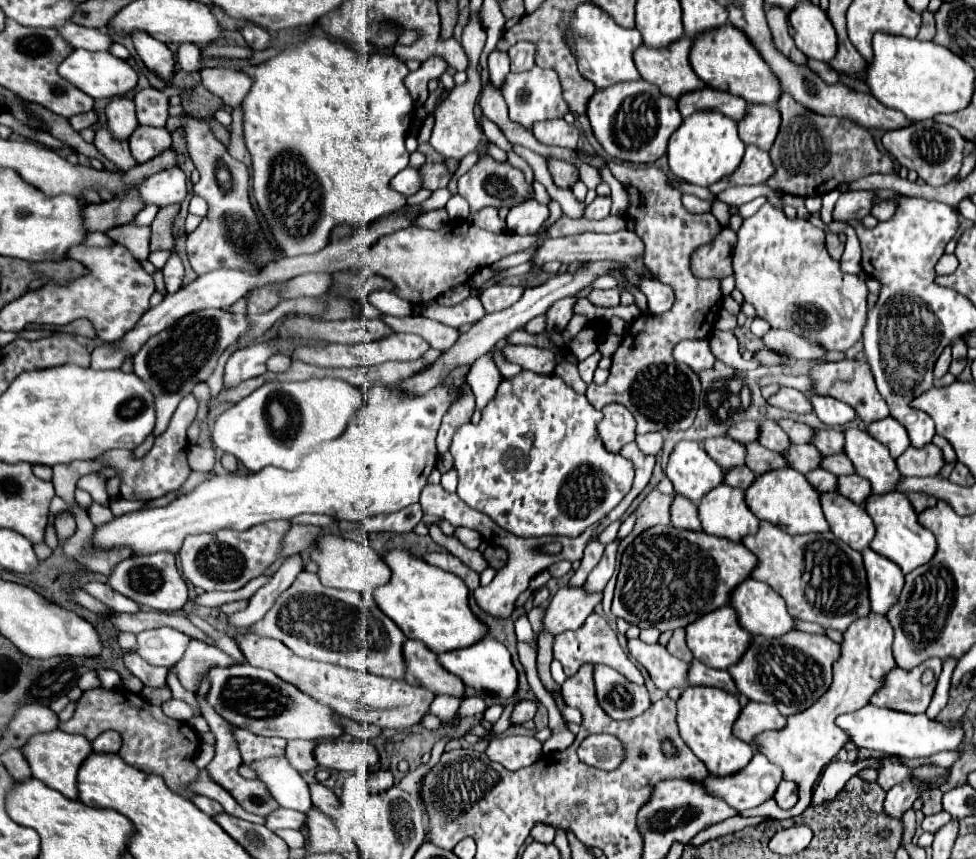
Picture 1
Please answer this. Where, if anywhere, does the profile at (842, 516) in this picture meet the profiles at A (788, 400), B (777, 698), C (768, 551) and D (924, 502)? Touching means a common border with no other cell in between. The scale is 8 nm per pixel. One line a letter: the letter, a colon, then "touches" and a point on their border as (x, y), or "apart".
A: apart
B: apart
C: touches (845, 542)
D: apart

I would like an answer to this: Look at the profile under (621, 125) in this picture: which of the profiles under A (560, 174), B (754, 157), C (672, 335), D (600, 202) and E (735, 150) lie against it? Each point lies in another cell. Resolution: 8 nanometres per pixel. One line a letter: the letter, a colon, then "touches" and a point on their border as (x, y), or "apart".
A: apart
B: apart
C: touches (631, 163)
D: apart
E: touches (672, 133)

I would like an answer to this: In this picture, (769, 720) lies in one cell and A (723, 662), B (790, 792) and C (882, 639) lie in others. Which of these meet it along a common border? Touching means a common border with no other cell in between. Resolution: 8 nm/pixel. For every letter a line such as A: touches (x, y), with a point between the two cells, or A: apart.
A: apart
B: apart
C: touches (770, 729)

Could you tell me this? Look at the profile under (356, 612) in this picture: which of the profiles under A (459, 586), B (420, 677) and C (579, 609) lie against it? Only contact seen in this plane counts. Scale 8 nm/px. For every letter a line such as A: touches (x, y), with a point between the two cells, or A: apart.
A: touches (388, 616)
B: touches (404, 659)
C: apart

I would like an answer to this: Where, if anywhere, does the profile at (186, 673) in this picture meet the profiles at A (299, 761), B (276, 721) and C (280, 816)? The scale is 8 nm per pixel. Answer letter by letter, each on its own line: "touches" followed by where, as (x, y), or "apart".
A: apart
B: touches (221, 667)
C: apart

